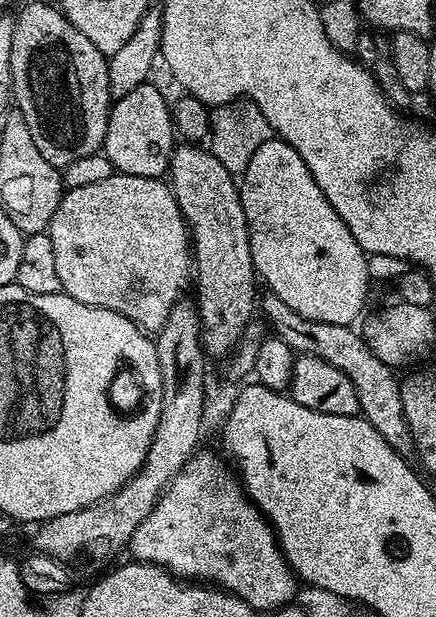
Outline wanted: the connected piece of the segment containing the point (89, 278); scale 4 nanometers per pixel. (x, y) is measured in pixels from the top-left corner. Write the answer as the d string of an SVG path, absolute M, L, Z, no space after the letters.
M115 174L100 182L91 182L88 186L76 186L63 191L60 206L56 206L56 214L52 214L48 235L52 238L52 251L56 254L56 275L60 278L62 291L76 298L76 302L84 302L88 306L100 306L104 310L116 310L116 314L124 314L124 318L131 320L137 328L141 328L147 334L157 334L164 326L164 322L168 322L168 314L172 314L175 304L183 299L182 287L188 284L192 276L191 233L187 229L186 219L182 217L174 191L170 189L165 179L157 176L140 178Z

